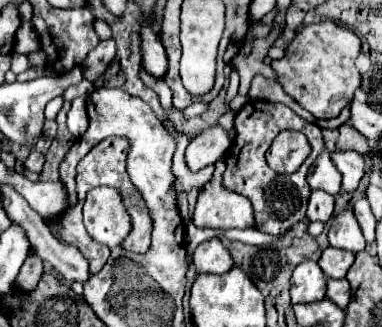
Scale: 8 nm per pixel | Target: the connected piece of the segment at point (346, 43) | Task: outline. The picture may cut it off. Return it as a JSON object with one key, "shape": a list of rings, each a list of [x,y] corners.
{"shape":[[[328,19],[304,25],[286,47],[286,55],[272,61],[272,69],[276,73],[276,81],[292,99],[298,101],[298,105],[302,105],[314,117],[330,119],[340,115],[340,111],[350,103],[354,91],[360,87],[360,75],[354,67],[358,55],[360,39],[350,29]]]}

